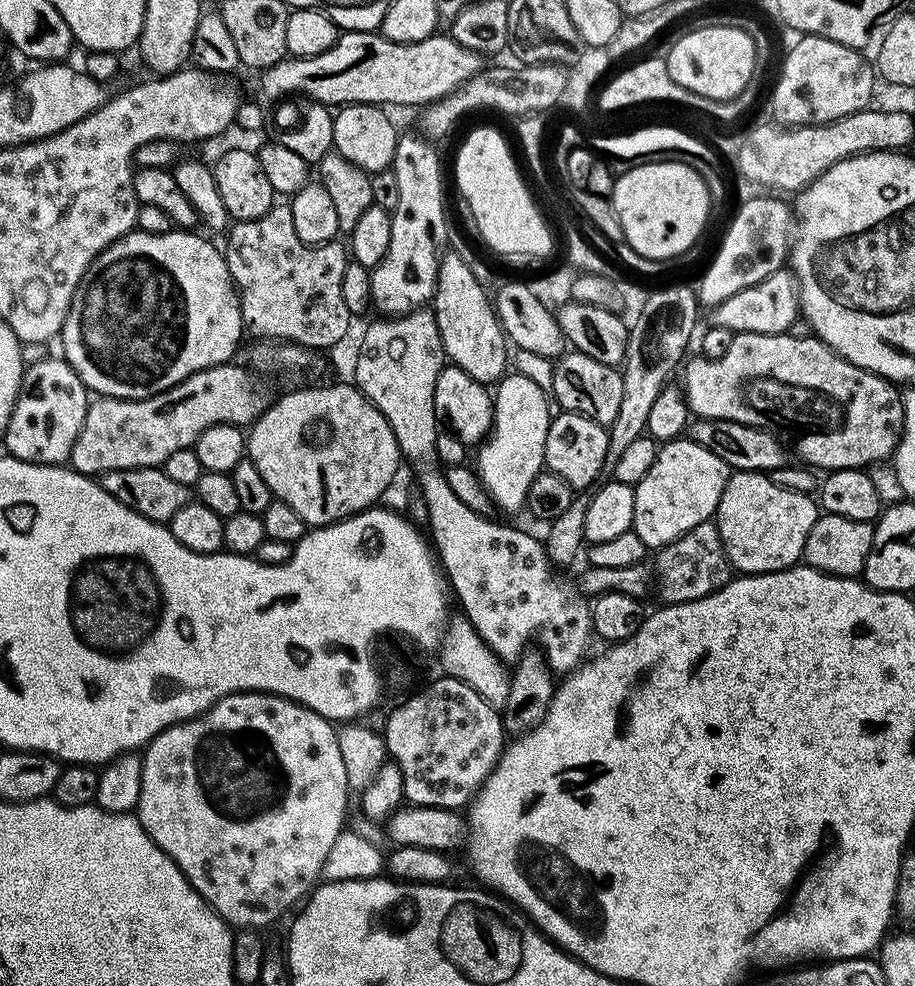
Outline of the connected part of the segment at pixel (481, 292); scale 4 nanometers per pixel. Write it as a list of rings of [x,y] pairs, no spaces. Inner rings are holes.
[[[450,250],[441,257],[432,311],[441,334],[445,357],[466,370],[476,381],[492,384],[507,371],[506,337],[496,317],[493,301],[489,296],[487,298],[486,293],[487,289],[476,280],[469,266],[456,252]]]

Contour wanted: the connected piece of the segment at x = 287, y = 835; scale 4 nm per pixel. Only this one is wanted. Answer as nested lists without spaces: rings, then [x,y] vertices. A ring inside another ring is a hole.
[[[233,692],[216,701],[201,716],[186,720],[183,724],[172,724],[162,730],[143,749],[142,794],[138,798],[134,815],[148,837],[176,863],[178,870],[182,870],[192,889],[233,929],[264,930],[267,924],[274,923],[287,908],[295,909],[321,879],[323,862],[335,839],[345,831],[346,817],[350,812],[346,767],[342,762],[336,731],[333,721],[292,700],[286,700],[283,696],[269,696],[267,692]]]

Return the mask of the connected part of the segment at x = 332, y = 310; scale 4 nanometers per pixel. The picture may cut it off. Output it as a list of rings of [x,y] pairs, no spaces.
[[[277,203],[262,218],[237,220],[227,229],[224,260],[240,294],[247,335],[264,342],[287,342],[325,350],[340,344],[354,320],[342,299],[342,274],[350,262],[340,242],[307,244],[294,230],[292,209]]]

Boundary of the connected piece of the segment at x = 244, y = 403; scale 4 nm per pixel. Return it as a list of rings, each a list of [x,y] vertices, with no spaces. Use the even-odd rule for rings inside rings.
[[[236,363],[219,364],[202,370],[198,374],[190,374],[190,378],[186,378],[182,382],[170,386],[170,390],[166,390],[162,394],[154,394],[150,398],[115,400],[105,396],[93,399],[86,410],[82,430],[72,447],[70,457],[72,471],[96,478],[105,472],[114,470],[158,468],[166,462],[166,458],[170,458],[170,454],[183,448],[193,447],[196,439],[206,430],[210,430],[210,426],[215,424],[251,426],[255,424],[257,418],[268,407],[270,396],[260,389],[259,382],[255,380],[257,377],[243,363],[241,363],[242,365]]]

